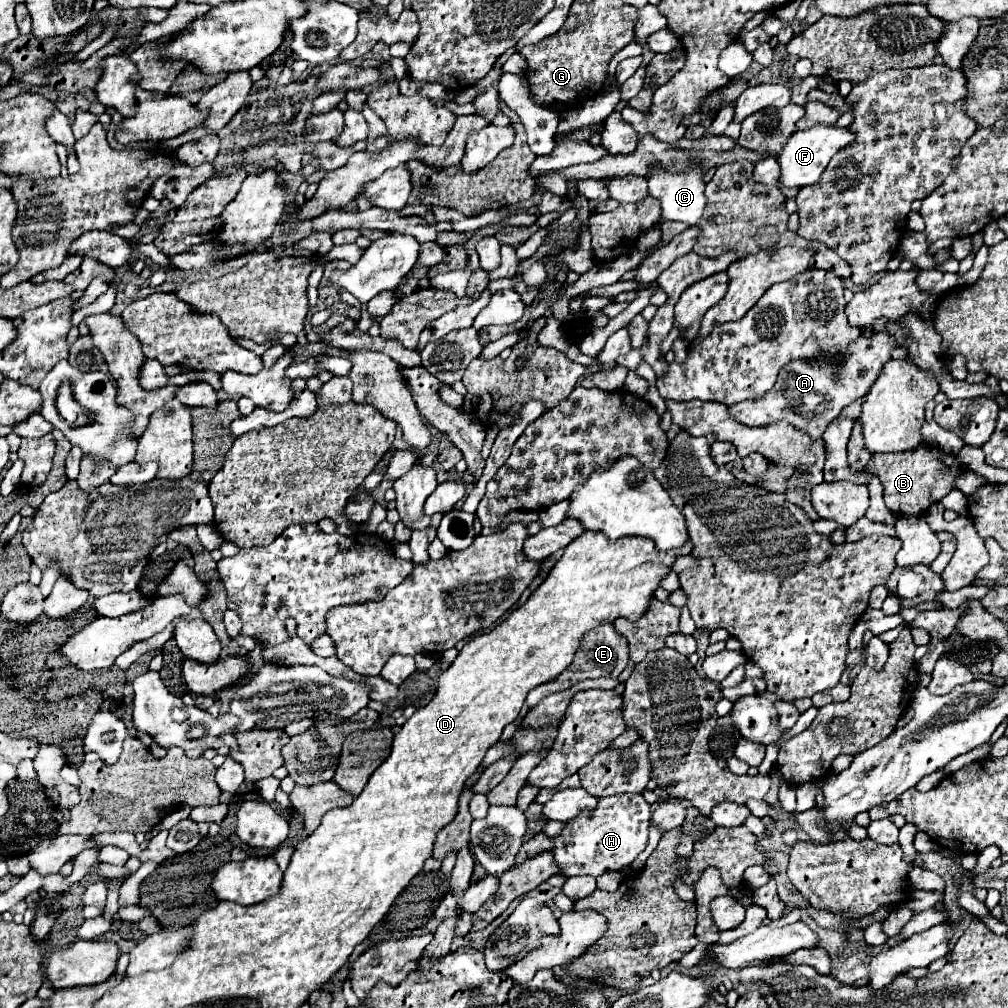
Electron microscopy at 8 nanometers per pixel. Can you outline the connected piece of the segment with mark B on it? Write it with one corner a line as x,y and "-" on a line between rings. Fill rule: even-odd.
925,444
909,452
875,453
867,464
867,470
877,474
883,482
883,498
887,508
897,516
909,516
925,512
929,504
939,502
945,494
949,494
953,488
953,478
959,470
963,470
963,466
955,456

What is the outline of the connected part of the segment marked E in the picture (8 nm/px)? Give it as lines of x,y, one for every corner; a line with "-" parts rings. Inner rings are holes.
603,622
601,626
589,630
587,634
583,634
581,638
581,646
579,650
575,652
575,658
571,662
571,666
567,670
563,670
563,674
559,674
559,678
547,682
547,684
541,684
537,688
533,688
527,696
527,704
529,708
533,708
541,698
545,698
547,694
553,694
553,692
559,692
559,690
567,690
571,688
575,682
579,680
585,680
585,678
599,678
599,676
609,676
609,678
617,678
625,666
627,666
627,660
629,660
629,648
627,648
627,640
615,630
613,622

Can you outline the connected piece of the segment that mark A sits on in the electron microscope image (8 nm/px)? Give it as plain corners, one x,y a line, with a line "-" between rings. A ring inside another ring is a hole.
875,332
871,338
857,338
851,346
839,346
813,360
791,360
777,376
775,386
759,400
745,400
729,406
733,420
745,426
771,426
787,420
791,426
803,430
811,440
823,436
825,428
839,416
841,408
861,398
875,378
879,378
885,362
891,360
891,352
897,348
895,338
889,332
-
845,352
845,354
833,354

